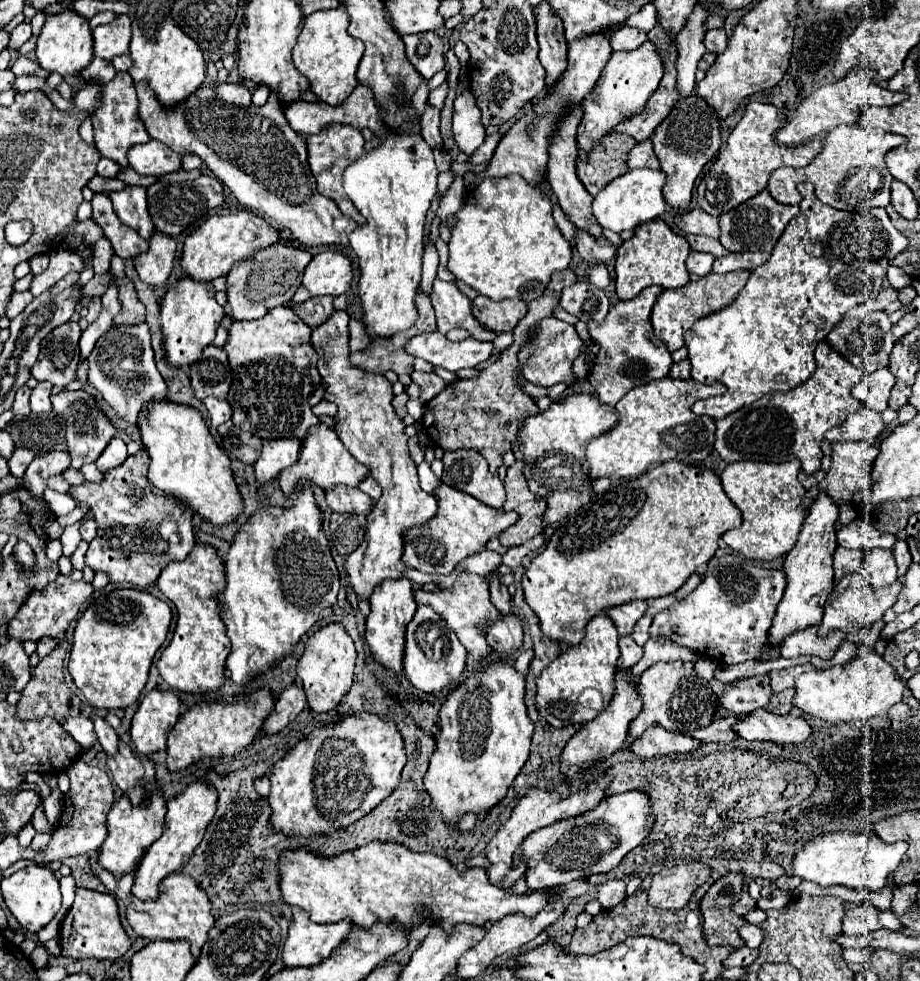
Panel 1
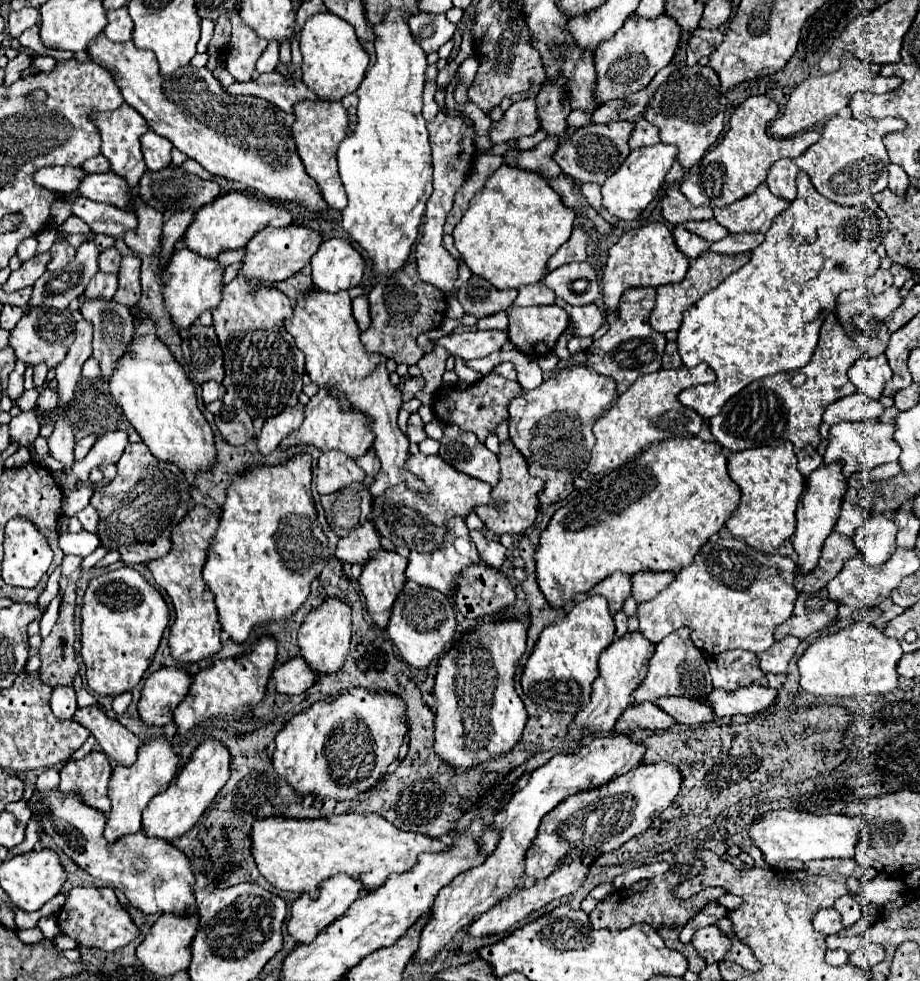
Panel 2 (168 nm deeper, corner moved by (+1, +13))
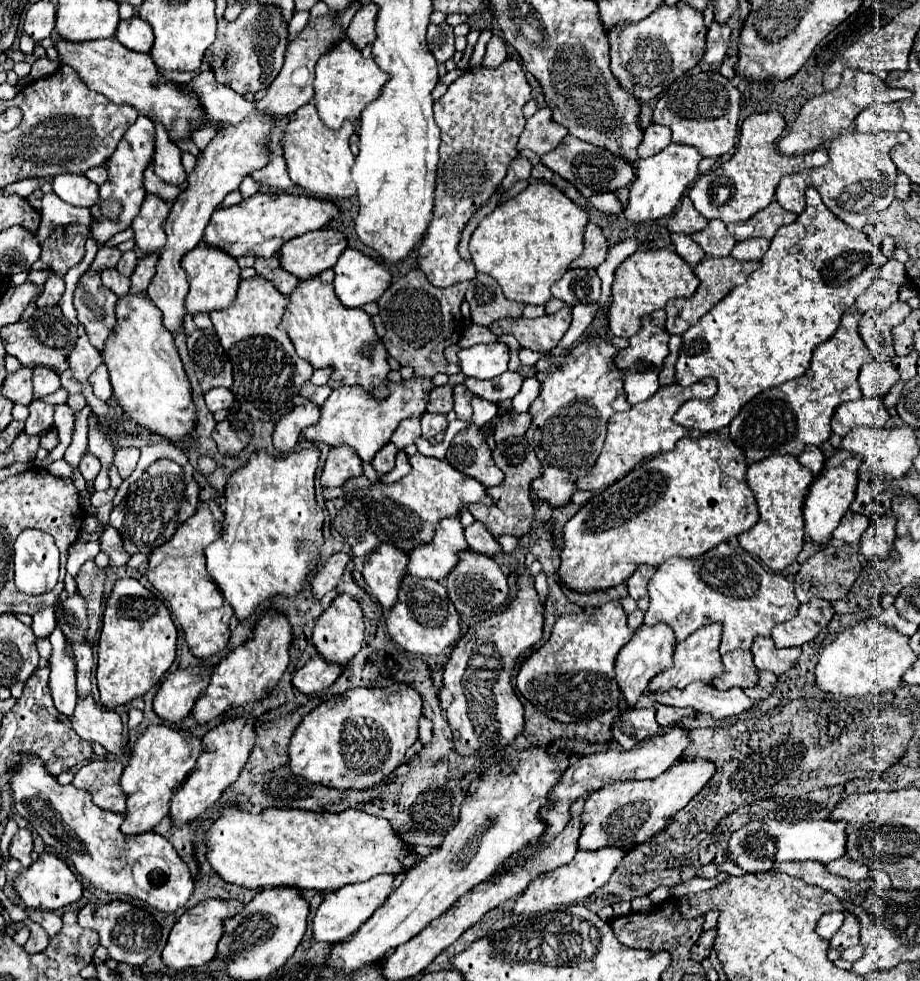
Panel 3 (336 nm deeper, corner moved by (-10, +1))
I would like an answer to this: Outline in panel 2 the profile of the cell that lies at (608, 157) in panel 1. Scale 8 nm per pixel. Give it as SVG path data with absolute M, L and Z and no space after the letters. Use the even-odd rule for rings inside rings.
M618 121L618 123L606 123L606 125L588 125L578 129L566 143L562 143L552 159L560 165L564 173L568 173L578 183L598 183L602 185L612 173L618 171L618 167L624 163L624 159L630 153L628 137L632 133L634 125L630 121Z

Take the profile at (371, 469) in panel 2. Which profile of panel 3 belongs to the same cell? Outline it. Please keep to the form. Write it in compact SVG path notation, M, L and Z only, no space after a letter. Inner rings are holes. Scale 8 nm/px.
M387 443L383 449L381 449L381 453L377 453L375 455L375 459L373 459L373 467L375 467L375 471L379 473L379 475L387 475L391 469L393 469L393 465L395 465L395 455L397 455L397 447L393 445L393 443Z

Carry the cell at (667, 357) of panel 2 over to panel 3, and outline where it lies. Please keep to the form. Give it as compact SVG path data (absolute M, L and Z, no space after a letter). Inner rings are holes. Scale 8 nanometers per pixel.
M669 353L665 367L659 375L659 383L661 385L673 385L675 383L675 363L677 363L677 353Z

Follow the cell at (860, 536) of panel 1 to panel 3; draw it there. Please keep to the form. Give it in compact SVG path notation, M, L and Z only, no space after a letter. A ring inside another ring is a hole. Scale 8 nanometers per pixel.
M847 511L845 517L841 519L839 527L833 531L833 537L843 541L843 543L851 543L851 545L859 545L865 529L869 527L869 519L859 515L859 513L853 513L853 511Z

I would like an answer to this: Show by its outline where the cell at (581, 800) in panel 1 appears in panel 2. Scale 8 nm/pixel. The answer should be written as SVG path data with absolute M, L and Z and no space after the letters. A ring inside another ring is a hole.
M614 735L614 737L598 737L592 739L590 745L580 747L578 753L558 753L554 755L546 765L538 767L528 781L524 781L524 787L514 791L510 801L496 813L494 821L502 829L502 839L494 853L486 857L486 861L480 867L468 869L452 879L450 885L446 885L432 907L432 919L422 931L420 937L420 949L416 951L416 961L424 963L436 957L436 953L442 951L442 947L468 923L472 923L476 917L480 917L486 909L494 907L498 901L506 899L514 887L518 887L518 879L524 873L524 857L538 835L538 827L542 817L552 811L562 799L570 797L572 793L594 789L598 785L604 785L606 781L638 767L642 763L642 757L646 753L646 747L640 741L634 741L630 735Z

